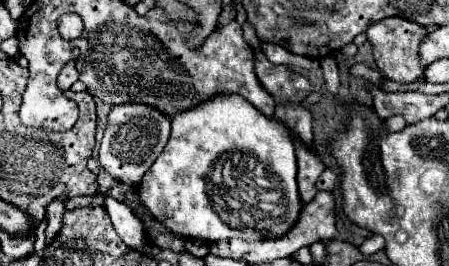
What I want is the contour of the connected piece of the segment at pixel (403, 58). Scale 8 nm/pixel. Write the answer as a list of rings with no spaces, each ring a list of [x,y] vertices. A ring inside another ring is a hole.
[[[387,17],[387,19],[373,23],[367,29],[367,37],[369,37],[369,43],[373,47],[373,57],[375,57],[377,67],[381,69],[381,73],[387,79],[399,81],[399,83],[413,83],[413,81],[423,77],[425,69],[419,63],[417,49],[421,45],[421,41],[425,39],[425,35],[427,35],[425,27],[421,27],[413,21],[407,21],[403,17]]]

